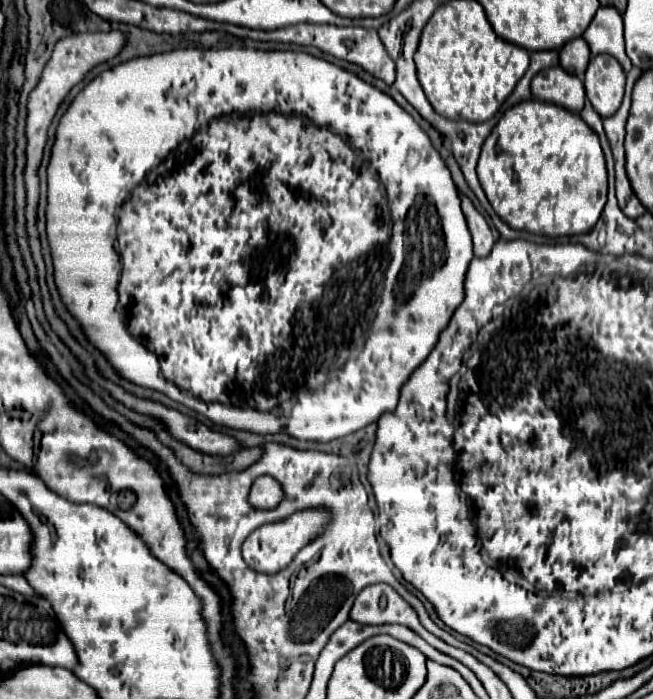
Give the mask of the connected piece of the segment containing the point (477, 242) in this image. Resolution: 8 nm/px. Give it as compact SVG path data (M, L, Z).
M461 196L463 200L463 212L469 224L469 230L473 234L473 248L475 248L475 256L487 256L493 248L493 236L491 230L485 222L485 218L475 210L475 206L471 204L471 200L467 196Z

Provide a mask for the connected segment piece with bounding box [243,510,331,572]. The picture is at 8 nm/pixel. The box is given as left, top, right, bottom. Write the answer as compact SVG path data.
M313 510L311 514L299 512L299 514L289 516L283 522L261 526L255 532L251 532L249 538L243 542L243 560L253 570L277 572L281 568L285 568L289 564L289 560L293 560L293 556L297 554L297 548L301 548L301 544L307 544L313 536L321 534L329 524L329 520L331 520L331 515L327 510Z

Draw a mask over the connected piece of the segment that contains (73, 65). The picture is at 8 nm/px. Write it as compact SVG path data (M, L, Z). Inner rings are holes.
M115 30L107 32L107 34L69 34L69 36L61 38L55 44L55 50L53 50L49 62L43 68L39 84L29 92L29 98L27 98L27 120L25 120L25 138L27 138L25 156L27 156L27 162L25 162L25 170L23 170L25 192L27 192L27 206L25 206L27 242L29 242L29 250L31 250L33 262L37 266L37 280L39 280L39 288L41 288L41 296L43 296L43 310L47 312L47 318L49 318L49 324L51 324L53 332L57 336L63 336L63 338L69 336L67 334L67 326L55 316L55 310L51 306L49 290L45 288L45 264L43 264L43 258L41 258L41 252L39 252L39 246L37 246L37 228L35 228L35 210L37 210L37 196L39 196L37 168L39 168L39 162L41 162L41 156L43 156L43 146L45 146L45 140L47 140L47 128L49 128L51 118L55 116L61 100L67 96L67 92L75 84L79 84L85 78L85 74L93 66L97 66L97 64L101 64L105 60L111 60L113 56L119 54L121 48L123 48L123 34L115 32Z

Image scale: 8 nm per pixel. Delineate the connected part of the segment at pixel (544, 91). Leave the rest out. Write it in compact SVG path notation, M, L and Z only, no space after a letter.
M563 68L541 70L531 80L531 94L537 100L557 104L571 112L581 112L585 104L585 88L577 76L567 74Z

